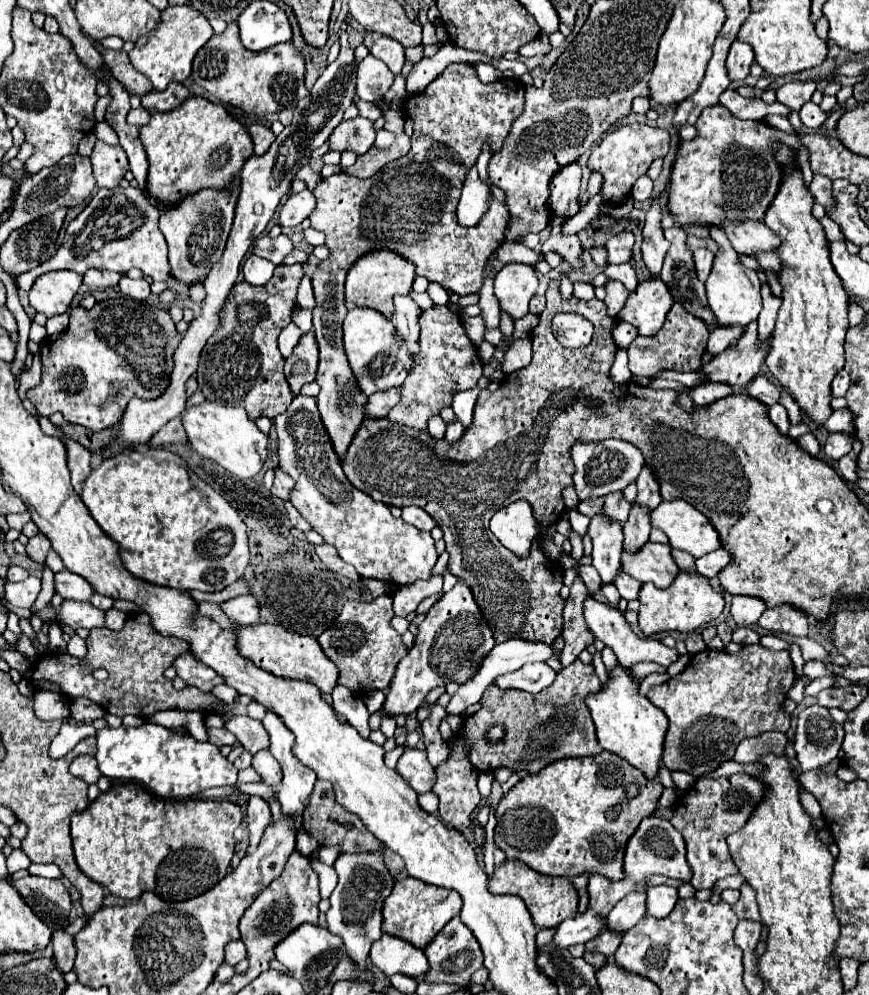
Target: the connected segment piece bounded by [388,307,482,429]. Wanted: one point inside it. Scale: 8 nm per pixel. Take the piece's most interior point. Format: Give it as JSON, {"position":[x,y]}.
{"position":[448,361]}

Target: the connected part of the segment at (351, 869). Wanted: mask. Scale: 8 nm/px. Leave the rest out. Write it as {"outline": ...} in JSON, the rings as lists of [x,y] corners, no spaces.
{"outline":[[[360,853],[360,855],[344,855],[338,857],[334,863],[334,869],[340,877],[338,887],[330,895],[330,909],[326,913],[328,919],[328,929],[330,933],[342,937],[344,947],[348,951],[348,957],[364,969],[366,977],[372,979],[372,971],[366,965],[370,947],[374,941],[380,939],[382,935],[382,903],[390,895],[390,889],[394,885],[394,879],[388,877],[388,869],[380,865],[380,857],[370,855],[370,853]]]}

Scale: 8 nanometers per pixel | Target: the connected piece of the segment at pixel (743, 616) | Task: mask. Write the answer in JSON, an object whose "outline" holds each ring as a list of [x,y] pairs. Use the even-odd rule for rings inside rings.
{"outline":[[[732,597],[732,607],[730,607],[730,615],[736,621],[736,625],[740,627],[752,627],[760,613],[764,613],[766,605],[762,601],[758,601],[756,597]]]}

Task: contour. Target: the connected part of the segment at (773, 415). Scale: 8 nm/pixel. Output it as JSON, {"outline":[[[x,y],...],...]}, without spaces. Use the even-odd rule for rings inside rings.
{"outline":[[[780,403],[768,407],[768,419],[778,427],[780,433],[786,435],[788,427],[790,427],[790,421],[788,421],[788,413],[786,413],[786,409],[784,409]]]}

